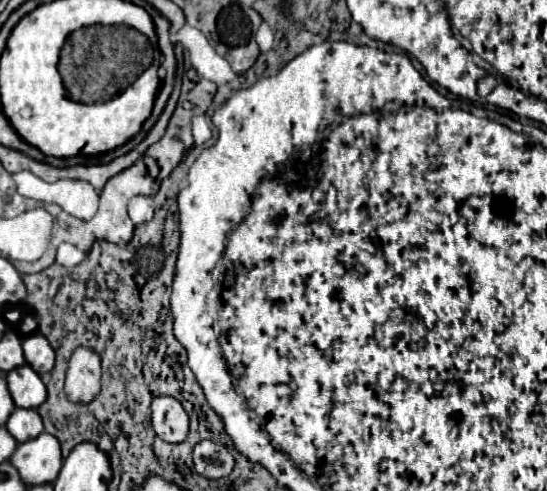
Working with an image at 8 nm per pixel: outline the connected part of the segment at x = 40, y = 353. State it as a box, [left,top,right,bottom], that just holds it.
[23,333,55,373]

